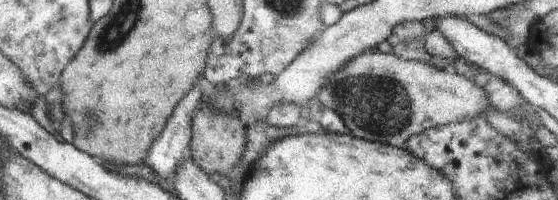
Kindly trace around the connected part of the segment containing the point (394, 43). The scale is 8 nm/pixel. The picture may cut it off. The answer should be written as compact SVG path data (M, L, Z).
M408 22L398 24L390 37L388 45L392 48L392 55L403 60L421 61L434 65L439 69L450 69L452 63L447 59L435 57L429 54L425 48L425 37L427 36L422 22Z

